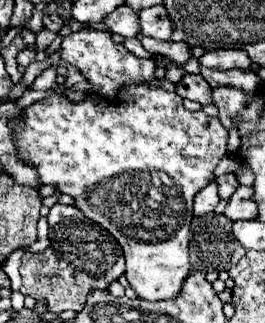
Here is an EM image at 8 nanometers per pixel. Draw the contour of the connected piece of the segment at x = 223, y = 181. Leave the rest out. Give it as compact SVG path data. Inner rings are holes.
M234 173L220 175L216 181L218 181L218 195L220 195L220 199L230 199L232 193L234 193L234 191L238 189L238 185L240 185Z

